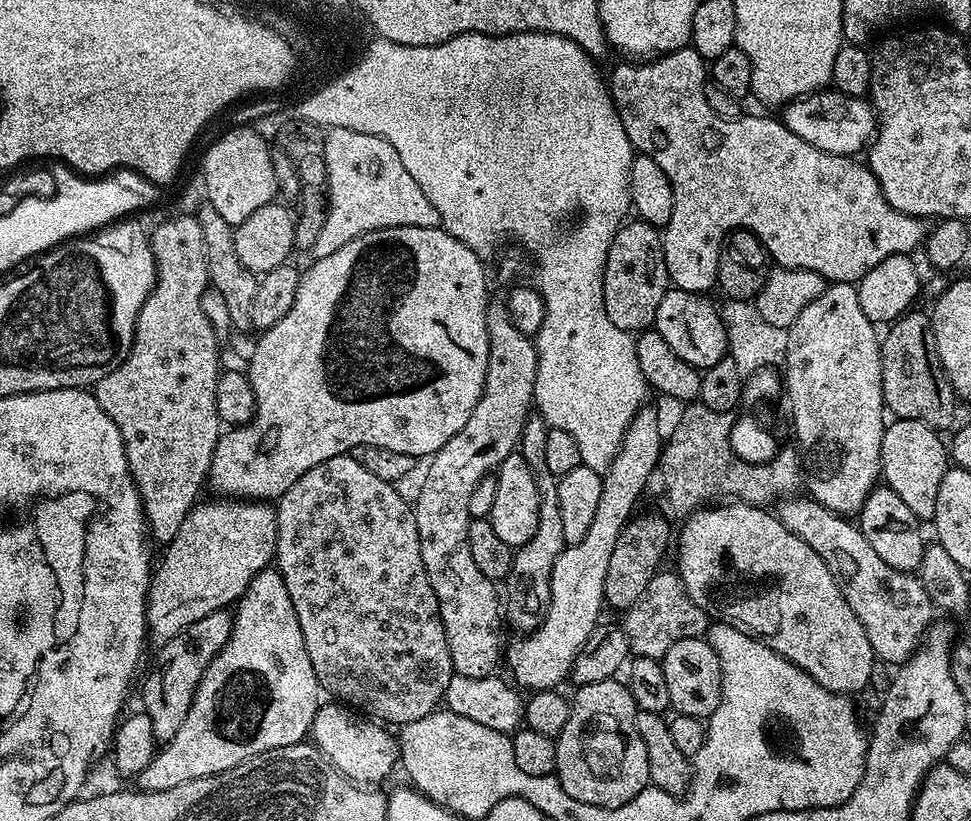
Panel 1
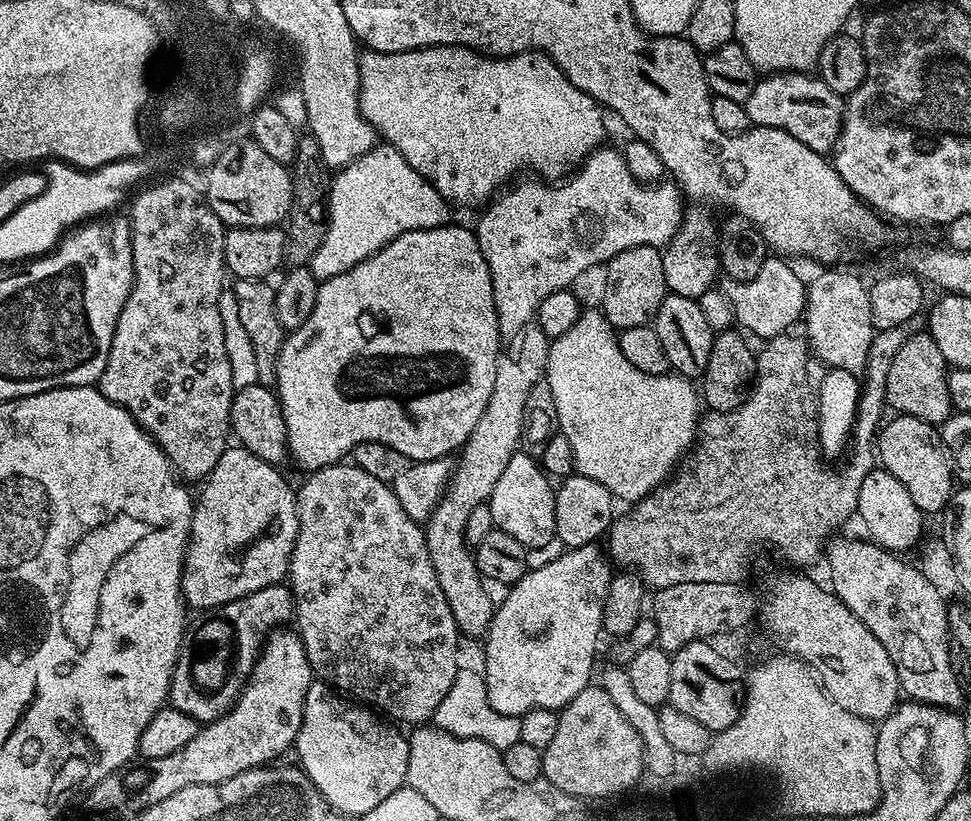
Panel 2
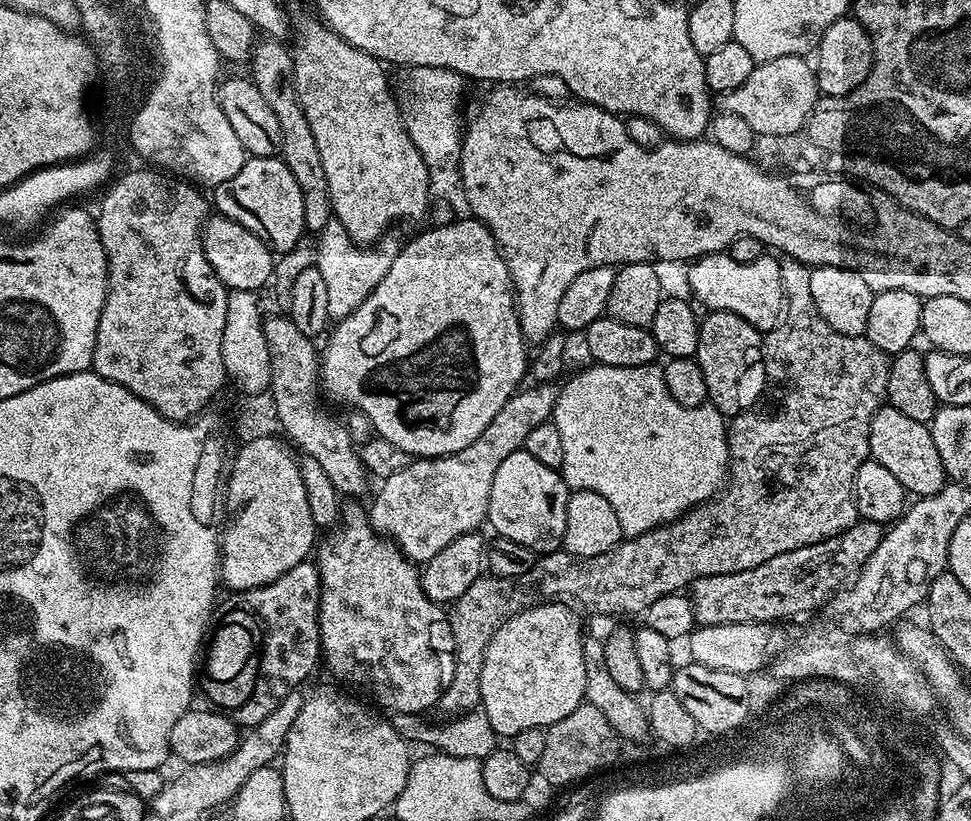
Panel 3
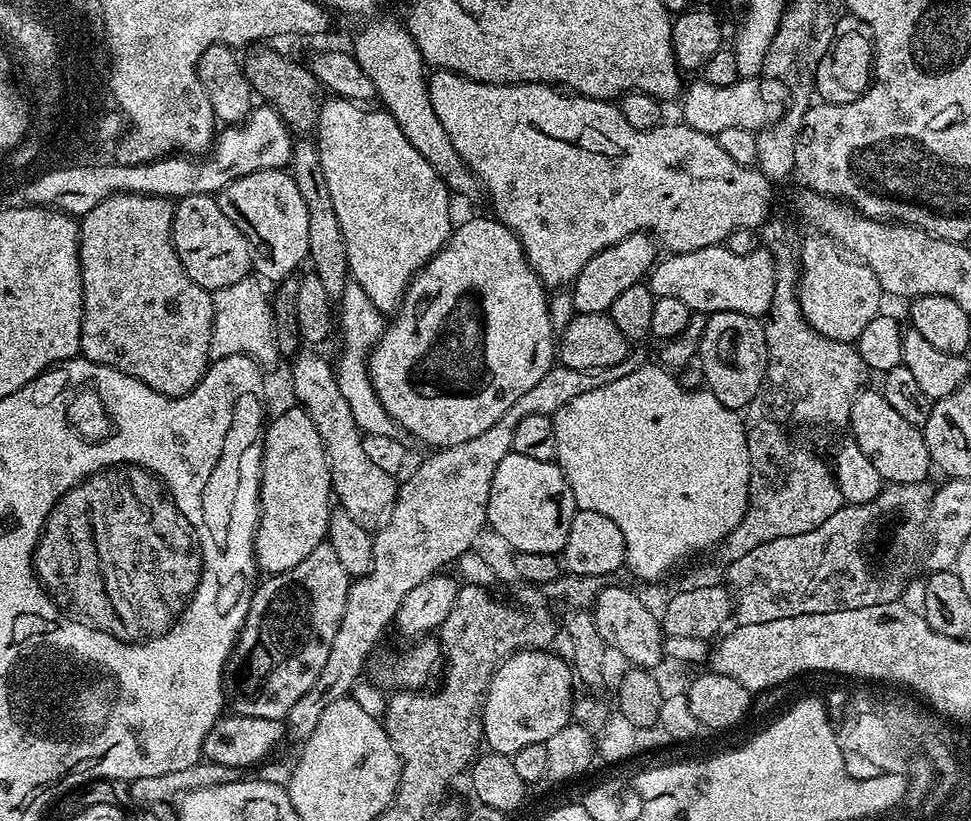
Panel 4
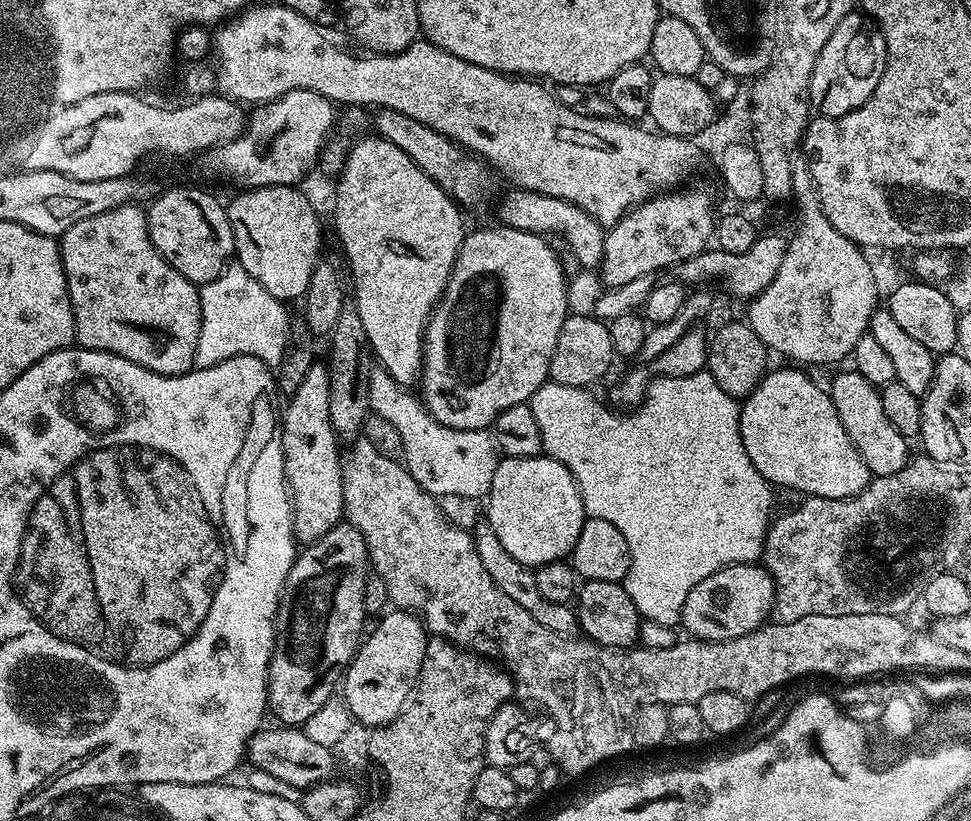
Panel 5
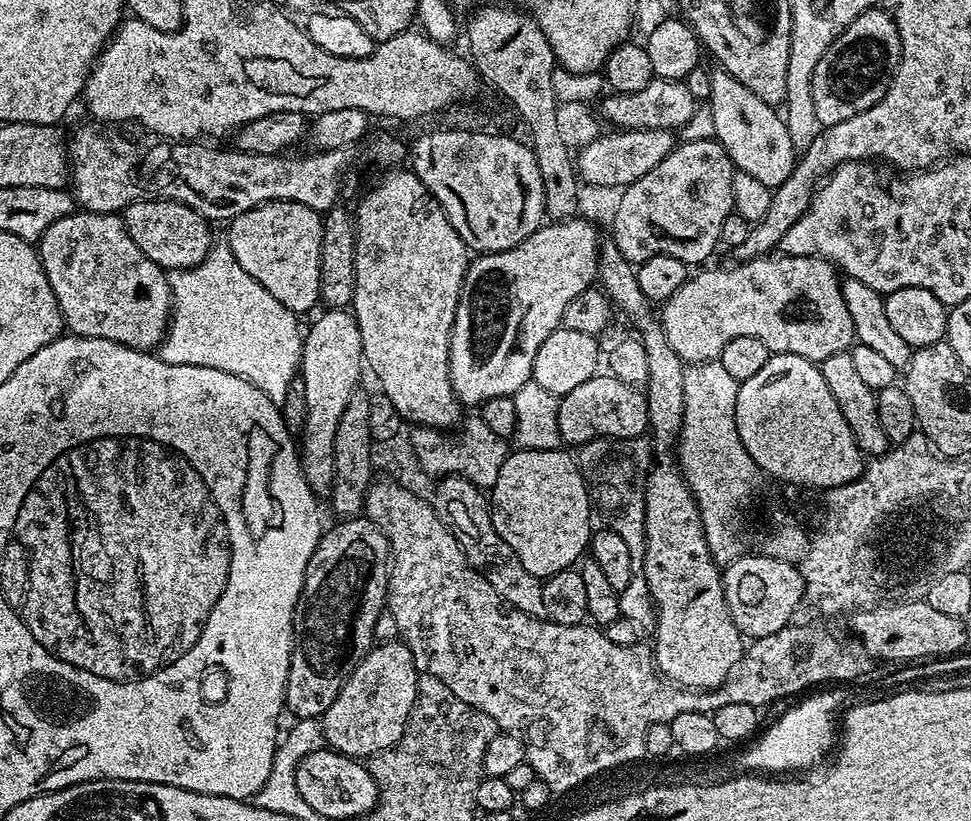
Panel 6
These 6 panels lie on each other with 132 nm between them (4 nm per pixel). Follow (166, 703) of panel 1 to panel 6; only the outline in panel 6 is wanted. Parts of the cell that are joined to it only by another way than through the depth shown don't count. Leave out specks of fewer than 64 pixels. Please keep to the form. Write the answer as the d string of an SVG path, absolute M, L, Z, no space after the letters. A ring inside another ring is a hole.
M361 514L351 518L341 519L336 522L332 529L325 531L320 537L318 546L314 550L314 554L310 554L310 562L306 566L306 574L302 582L302 590L300 597L296 603L296 613L292 619L292 657L290 658L290 670L286 678L286 690L284 691L284 703L287 711L293 712L293 717L299 719L317 719L323 717L324 712L330 706L330 702L334 702L334 698L338 698L338 694L342 690L345 680L348 679L353 670L362 662L362 658L366 658L366 654L374 647L374 626L378 621L380 612L386 608L388 599L388 569L390 567L390 553L388 550L388 539L382 534L382 530L378 530L378 526L374 526L374 522L367 516Z

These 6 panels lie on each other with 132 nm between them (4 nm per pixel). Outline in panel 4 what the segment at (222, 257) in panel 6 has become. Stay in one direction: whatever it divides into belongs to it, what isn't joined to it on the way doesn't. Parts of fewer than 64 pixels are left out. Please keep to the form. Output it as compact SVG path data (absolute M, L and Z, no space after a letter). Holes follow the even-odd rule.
M255 279L239 280L234 282L234 286L222 286L212 292L212 360L247 358L257 365L265 366L281 359L280 348L276 344L272 301L269 293L264 293L265 285Z

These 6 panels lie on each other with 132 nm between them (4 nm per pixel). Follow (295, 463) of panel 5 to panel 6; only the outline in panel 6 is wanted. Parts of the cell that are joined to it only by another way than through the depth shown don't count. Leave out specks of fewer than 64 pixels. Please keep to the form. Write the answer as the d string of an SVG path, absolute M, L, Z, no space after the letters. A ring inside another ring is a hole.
M328 308L312 324L312 329L302 336L299 379L306 398L306 422L302 439L298 444L300 469L306 482L317 494L331 493L334 482L334 434L338 434L338 422L342 410L350 400L350 394L360 387L360 371L365 371L362 334L351 311Z

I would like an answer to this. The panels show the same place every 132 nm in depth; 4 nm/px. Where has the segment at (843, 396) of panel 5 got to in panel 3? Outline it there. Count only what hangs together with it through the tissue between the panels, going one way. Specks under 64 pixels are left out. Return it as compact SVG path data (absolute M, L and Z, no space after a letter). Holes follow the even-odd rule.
M890 406L878 409L870 422L870 456L886 466L886 470L902 482L905 493L913 497L938 494L946 483L942 458L938 458L938 446L934 446L931 427L914 422L914 418L906 418L906 414Z

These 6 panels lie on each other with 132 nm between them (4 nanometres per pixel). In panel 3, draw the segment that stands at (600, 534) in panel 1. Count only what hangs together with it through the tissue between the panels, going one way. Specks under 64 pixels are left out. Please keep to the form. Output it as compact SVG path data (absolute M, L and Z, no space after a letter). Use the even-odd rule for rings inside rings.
M541 602L533 604L531 608L525 608L522 612L516 612L508 620L503 620L498 627L496 633L490 638L488 649L484 652L484 661L482 662L482 674L480 675L480 704L482 710L486 714L486 718L490 720L490 724L495 730L497 737L511 738L514 734L518 734L522 730L530 730L531 728L549 729L553 724L558 723L562 718L566 718L566 714L570 714L570 710L574 710L578 705L585 703L584 691L586 690L586 658L582 658L582 646L586 639L586 632L580 629L581 613L575 607L569 606L564 602Z

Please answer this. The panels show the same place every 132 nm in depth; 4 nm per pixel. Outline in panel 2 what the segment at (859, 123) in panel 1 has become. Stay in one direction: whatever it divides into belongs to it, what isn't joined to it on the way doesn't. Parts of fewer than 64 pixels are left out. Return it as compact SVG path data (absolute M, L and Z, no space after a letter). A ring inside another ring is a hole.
M774 72L757 79L754 94L743 105L751 118L753 125L758 128L777 128L786 130L798 142L810 146L810 150L821 154L828 154L836 147L836 139L840 136L840 127L844 121L845 101L826 82L820 80L819 75L808 72Z

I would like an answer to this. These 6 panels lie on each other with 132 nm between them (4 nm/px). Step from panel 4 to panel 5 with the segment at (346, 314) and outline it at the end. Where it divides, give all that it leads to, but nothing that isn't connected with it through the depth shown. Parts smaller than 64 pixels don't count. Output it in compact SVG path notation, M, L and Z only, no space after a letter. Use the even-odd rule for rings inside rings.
M373 367L368 374L368 406L371 415L386 418L402 438L404 455L402 463L408 472L432 496L465 496L468 500L487 497L494 482L498 463L498 445L491 431L454 430L442 426L415 395L411 396L405 385L394 382L386 369Z

